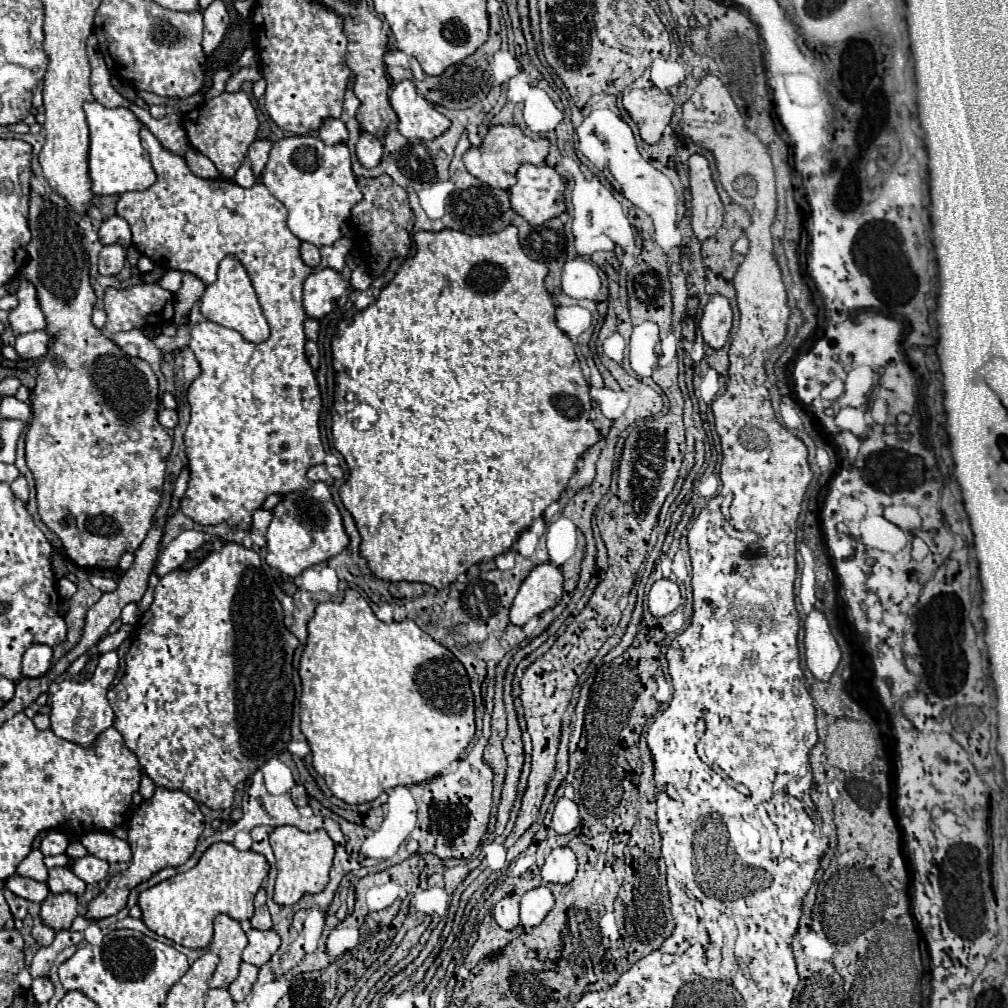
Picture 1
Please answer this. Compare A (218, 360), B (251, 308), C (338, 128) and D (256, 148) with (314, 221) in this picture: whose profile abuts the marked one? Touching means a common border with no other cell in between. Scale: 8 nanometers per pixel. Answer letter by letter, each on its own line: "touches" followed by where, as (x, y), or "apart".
A: touches (285, 208)
B: apart
C: touches (328, 144)
D: touches (267, 160)

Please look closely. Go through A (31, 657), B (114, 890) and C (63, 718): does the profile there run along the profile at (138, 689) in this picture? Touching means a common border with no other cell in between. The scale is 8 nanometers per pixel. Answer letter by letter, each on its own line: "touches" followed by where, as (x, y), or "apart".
A: apart
B: touches (179, 790)
C: touches (109, 704)

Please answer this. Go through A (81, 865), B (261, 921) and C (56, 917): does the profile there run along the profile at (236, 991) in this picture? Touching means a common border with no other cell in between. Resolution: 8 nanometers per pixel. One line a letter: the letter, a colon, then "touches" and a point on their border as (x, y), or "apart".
A: apart
B: apart
C: apart

